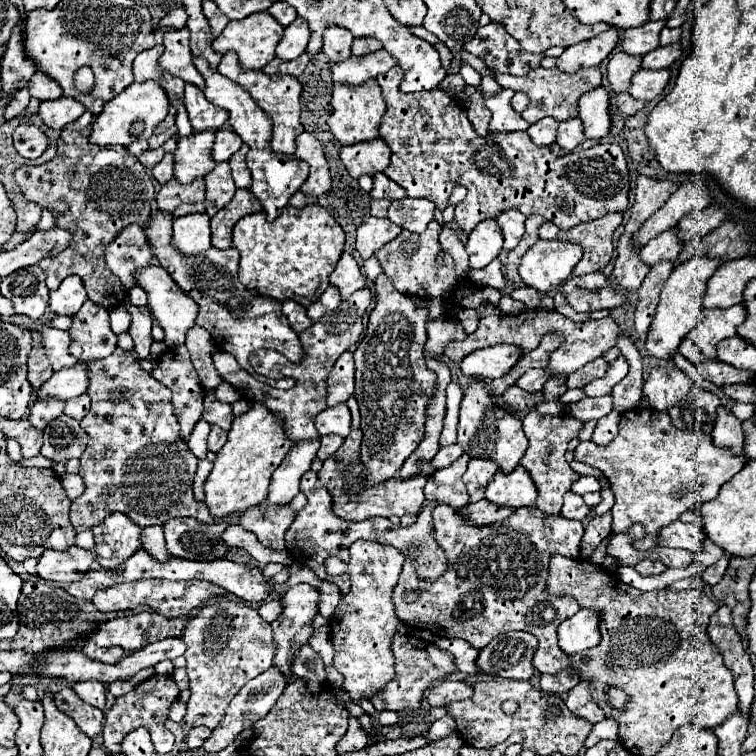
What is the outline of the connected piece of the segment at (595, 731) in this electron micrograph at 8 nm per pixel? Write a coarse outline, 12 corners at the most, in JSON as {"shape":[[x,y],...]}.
{"shape":[[617,719],[595,723],[585,747],[601,739],[619,739]]}

